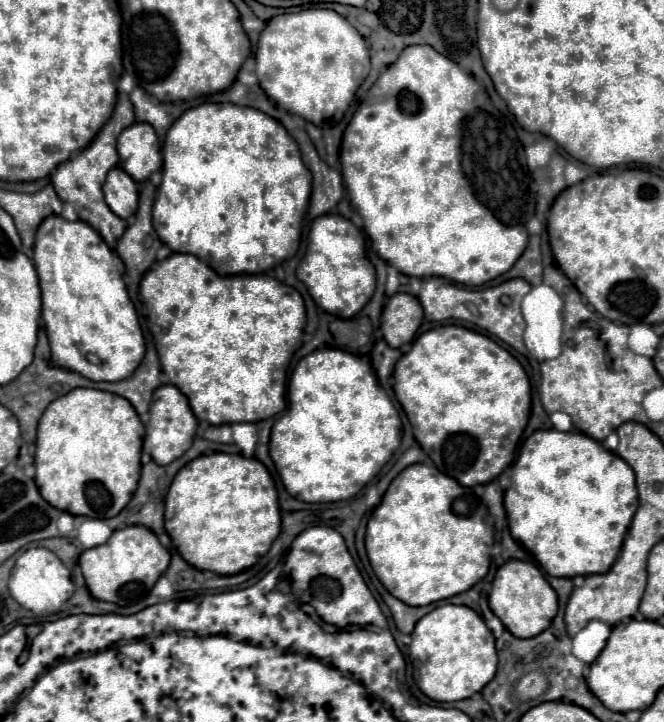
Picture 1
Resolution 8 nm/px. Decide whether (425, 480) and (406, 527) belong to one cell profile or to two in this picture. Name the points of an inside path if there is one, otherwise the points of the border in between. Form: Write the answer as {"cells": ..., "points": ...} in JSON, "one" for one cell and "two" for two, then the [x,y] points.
{"cells":"one","points":[[422,488]]}

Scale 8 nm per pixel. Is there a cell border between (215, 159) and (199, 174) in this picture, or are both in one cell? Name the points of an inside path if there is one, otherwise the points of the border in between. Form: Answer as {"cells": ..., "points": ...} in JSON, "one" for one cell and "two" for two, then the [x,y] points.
{"cells":"one","points":[[206,170]]}

